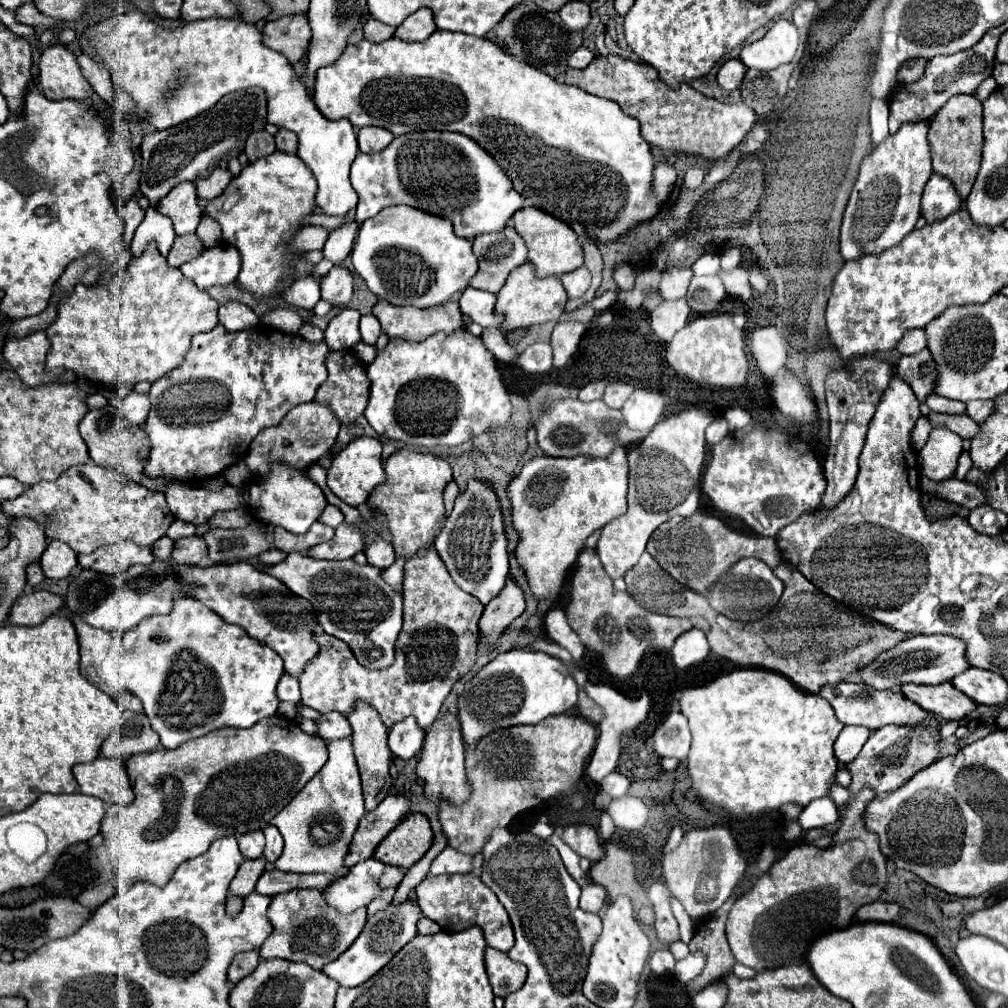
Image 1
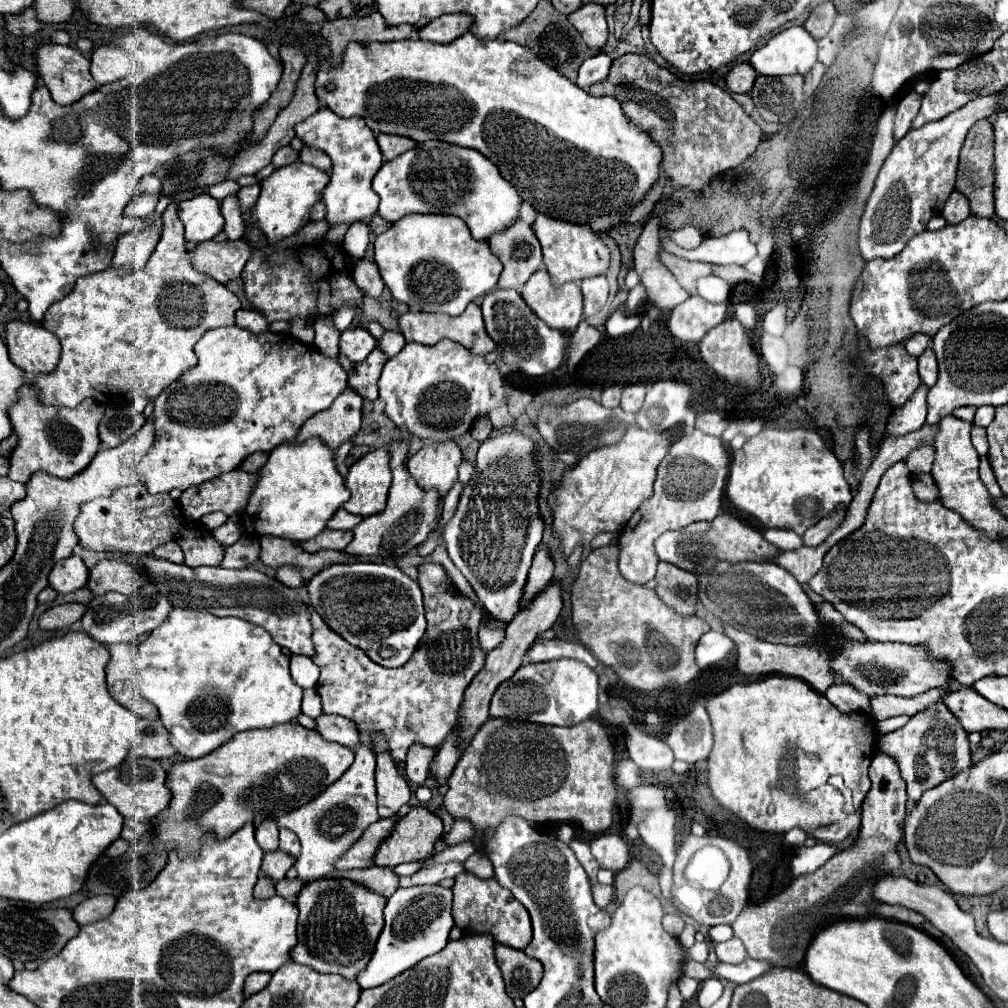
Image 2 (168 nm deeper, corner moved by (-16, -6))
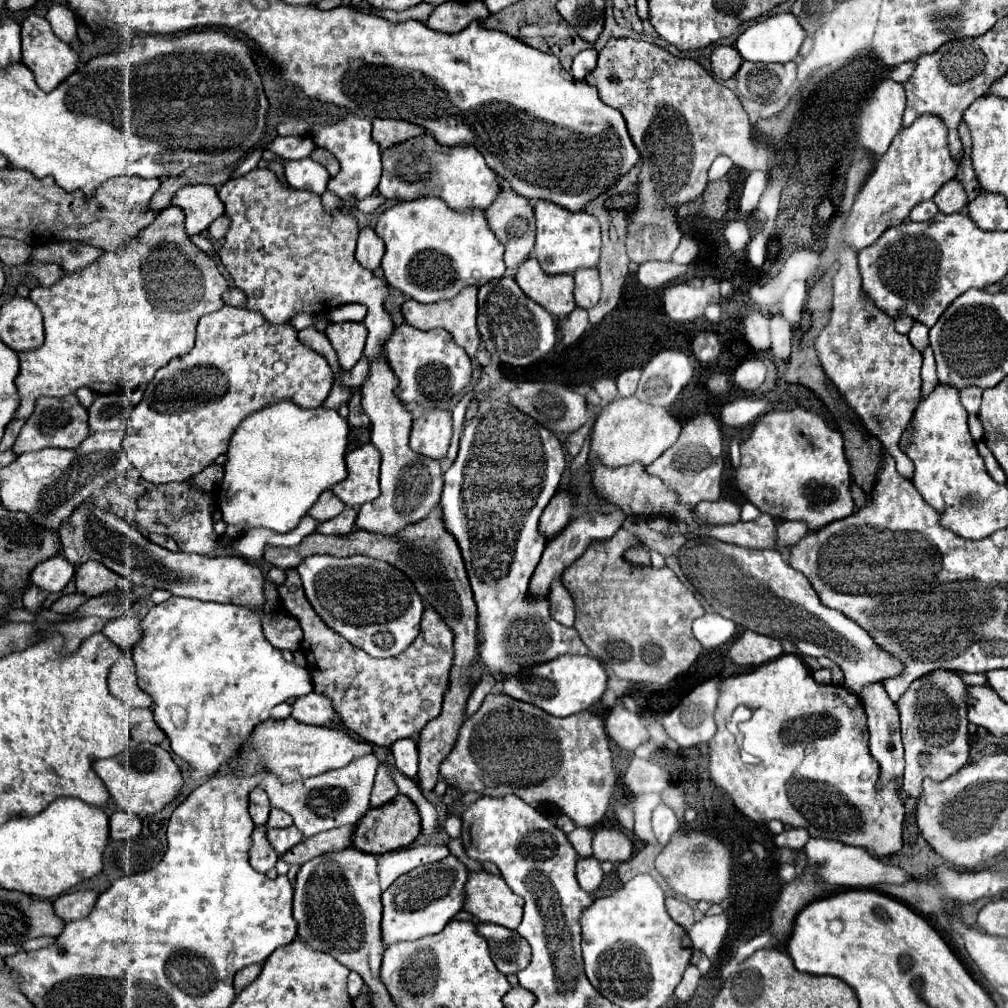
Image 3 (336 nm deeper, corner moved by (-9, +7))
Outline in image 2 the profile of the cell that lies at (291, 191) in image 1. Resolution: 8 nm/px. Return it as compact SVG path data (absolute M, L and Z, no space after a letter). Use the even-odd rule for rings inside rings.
M294 161L288 167L274 169L274 173L260 181L260 197L250 209L250 223L260 229L268 245L276 245L278 241L294 235L300 227L310 221L310 209L322 199L322 191L326 189L330 177L326 171L316 169L314 165L306 165L302 161Z

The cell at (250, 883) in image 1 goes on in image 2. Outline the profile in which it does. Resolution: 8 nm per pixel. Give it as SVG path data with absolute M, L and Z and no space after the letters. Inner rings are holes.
M280 851L266 853L264 859L262 859L260 875L270 877L274 883L278 883L280 879L284 879L284 875L286 875L286 871L292 867L292 863L294 863L294 859L288 857L286 853L280 853Z

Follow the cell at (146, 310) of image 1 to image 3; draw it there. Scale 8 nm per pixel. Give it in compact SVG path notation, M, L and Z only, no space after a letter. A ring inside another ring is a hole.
M169 206L159 212L153 224L117 250L101 254L93 264L63 276L53 286L37 286L31 290L29 298L39 304L43 312L45 342L41 348L19 352L21 370L15 378L15 386L21 396L21 406L15 418L29 418L39 396L61 398L73 394L81 386L99 394L117 388L135 390L147 384L171 358L187 354L193 348L199 318L223 308L221 294L227 288L227 280L217 270L215 260L199 250L185 234L183 220L181 208Z

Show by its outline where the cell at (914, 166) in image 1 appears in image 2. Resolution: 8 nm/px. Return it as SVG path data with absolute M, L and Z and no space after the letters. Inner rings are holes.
M998 95L976 97L956 113L908 131L906 137L894 145L876 177L876 185L860 221L858 245L864 261L872 261L876 257L890 259L898 255L912 237L926 229L926 223L934 215L940 215L948 195L954 191L958 153L964 137L978 119L994 113L996 103Z

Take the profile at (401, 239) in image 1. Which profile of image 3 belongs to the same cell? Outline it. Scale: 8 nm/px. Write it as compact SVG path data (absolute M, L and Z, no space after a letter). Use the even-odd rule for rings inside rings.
M427 196L409 202L397 202L395 206L387 208L375 226L375 232L381 234L385 242L385 256L383 256L383 272L389 286L401 290L405 296L417 302L437 302L445 298L455 298L465 286L483 286L491 280L499 280L505 272L503 264L503 244L491 232L487 218L481 210L465 210L453 212L441 198Z

